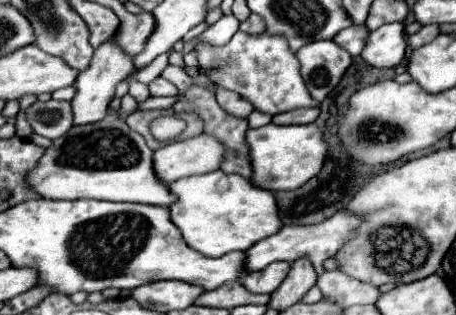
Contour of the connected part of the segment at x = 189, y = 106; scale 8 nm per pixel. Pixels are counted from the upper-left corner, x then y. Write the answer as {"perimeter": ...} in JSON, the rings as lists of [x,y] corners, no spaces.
{"perimeter":[[[191,85],[185,93],[181,93],[179,101],[173,105],[175,113],[195,113],[203,119],[203,133],[215,137],[219,143],[223,143],[225,153],[223,153],[223,163],[221,163],[221,171],[223,173],[237,173],[241,177],[251,177],[251,169],[249,169],[249,161],[247,161],[247,143],[245,143],[245,131],[247,131],[247,119],[237,119],[227,115],[215,101],[215,93],[199,87],[199,85]]]}

